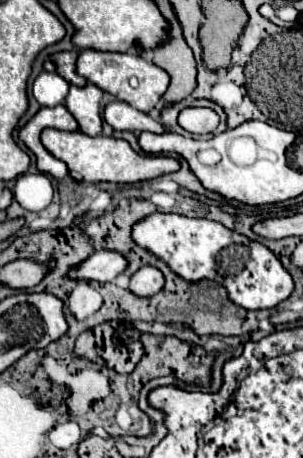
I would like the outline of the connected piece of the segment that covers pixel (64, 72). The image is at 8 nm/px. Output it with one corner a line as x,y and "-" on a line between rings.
76,50
56,52
56,54
50,56
50,60
56,64
56,74
58,76
62,76
66,82
70,82
78,88
84,88
88,82
86,82
86,78
78,76
78,72
76,72
76,58
78,58

